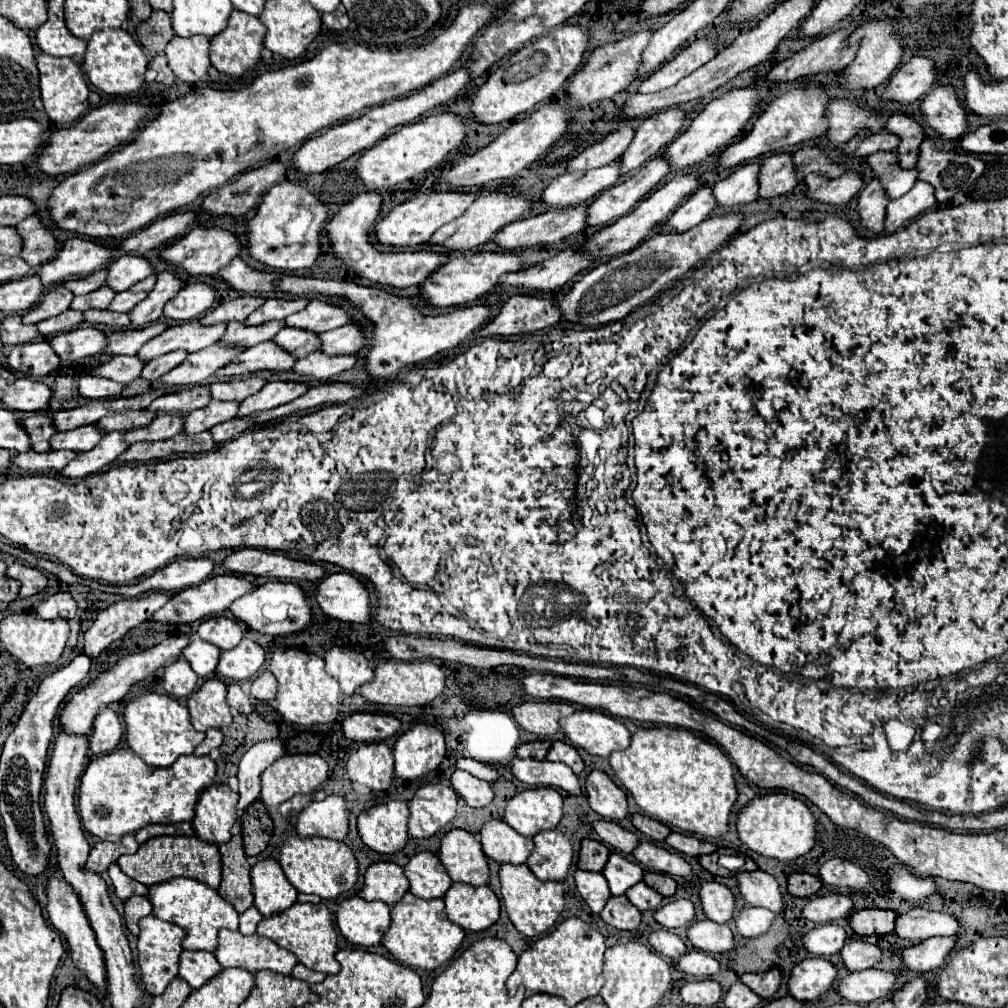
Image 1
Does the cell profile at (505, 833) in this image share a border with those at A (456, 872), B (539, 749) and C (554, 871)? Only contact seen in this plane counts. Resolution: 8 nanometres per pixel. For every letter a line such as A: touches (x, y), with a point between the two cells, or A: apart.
A: touches (482, 847)
B: apart
C: touches (531, 851)

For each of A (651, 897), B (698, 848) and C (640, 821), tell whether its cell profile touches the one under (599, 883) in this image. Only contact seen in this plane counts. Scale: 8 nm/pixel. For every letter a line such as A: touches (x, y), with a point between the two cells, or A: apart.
A: apart
B: apart
C: apart

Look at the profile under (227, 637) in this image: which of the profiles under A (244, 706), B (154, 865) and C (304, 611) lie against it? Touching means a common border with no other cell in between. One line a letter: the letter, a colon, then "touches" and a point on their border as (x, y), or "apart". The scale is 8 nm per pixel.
A: apart
B: apart
C: touches (235, 618)

